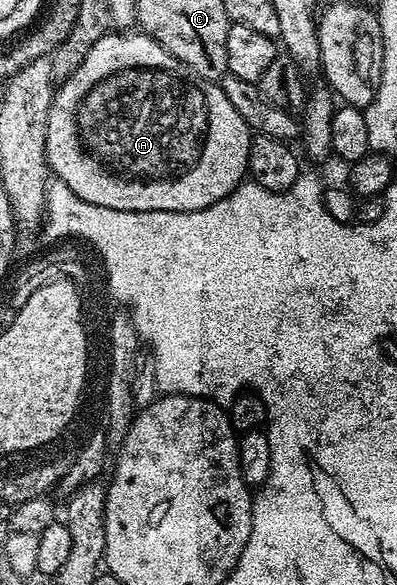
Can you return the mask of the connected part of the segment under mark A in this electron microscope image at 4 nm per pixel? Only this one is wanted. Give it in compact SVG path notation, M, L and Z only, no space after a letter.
M108 33L100 41L96 41L96 45L92 45L92 49L88 49L88 57L84 57L84 61L80 61L80 69L76 69L76 73L72 73L67 79L61 80L60 86L54 92L54 99L50 103L50 112L48 113L48 129L46 130L46 161L50 165L51 172L57 178L64 181L64 185L68 185L68 189L72 189L72 193L76 193L76 197L80 197L84 201L88 201L92 205L100 205L104 209L120 209L121 211L199 211L208 205L212 205L216 201L220 201L228 193L232 193L239 183L243 182L244 176L247 174L246 166L248 165L248 153L250 152L250 140L252 132L250 126L244 121L244 117L240 117L240 113L236 113L236 109L232 109L228 97L224 97L221 86L217 82L202 79L194 74L193 71L186 70L186 66L176 57L172 57L167 51L160 46L157 41L150 39L141 33Z

